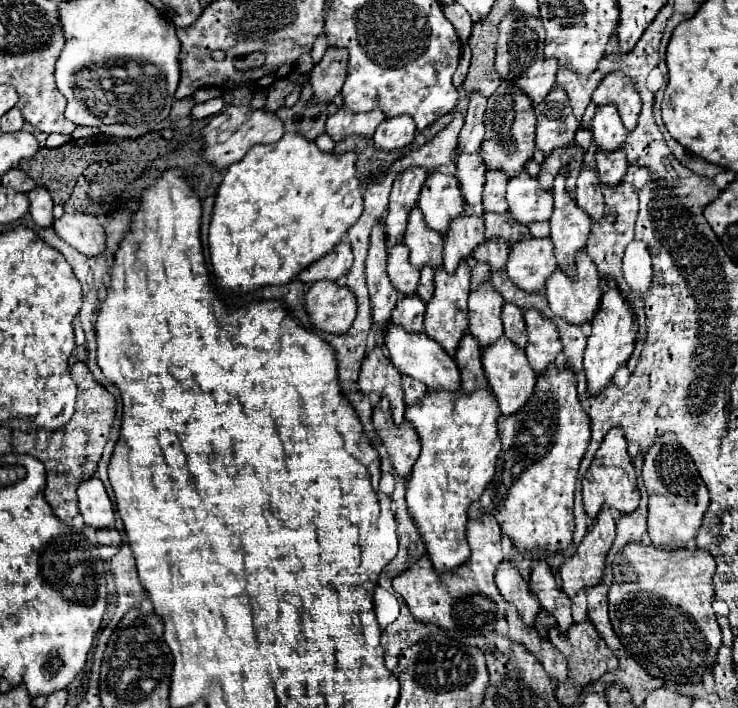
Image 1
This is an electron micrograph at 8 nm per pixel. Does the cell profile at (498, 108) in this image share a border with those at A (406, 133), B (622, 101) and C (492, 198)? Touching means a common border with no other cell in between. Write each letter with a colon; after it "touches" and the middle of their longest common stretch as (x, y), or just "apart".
A: apart
B: apart
C: touches (501, 169)

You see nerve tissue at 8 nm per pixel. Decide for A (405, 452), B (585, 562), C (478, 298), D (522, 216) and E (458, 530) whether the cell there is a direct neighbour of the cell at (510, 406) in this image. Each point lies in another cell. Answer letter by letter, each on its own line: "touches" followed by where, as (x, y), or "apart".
A: apart
B: apart
C: touches (492, 341)
D: apart
E: touches (497, 400)

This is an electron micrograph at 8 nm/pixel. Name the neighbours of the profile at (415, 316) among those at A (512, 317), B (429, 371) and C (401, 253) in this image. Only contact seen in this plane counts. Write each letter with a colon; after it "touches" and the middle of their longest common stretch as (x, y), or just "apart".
A: apart
B: touches (405, 329)
C: touches (407, 295)

